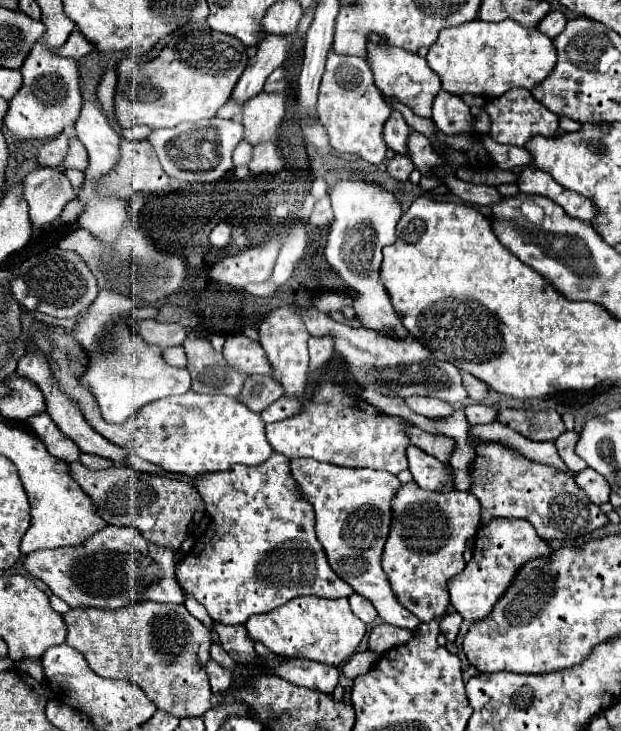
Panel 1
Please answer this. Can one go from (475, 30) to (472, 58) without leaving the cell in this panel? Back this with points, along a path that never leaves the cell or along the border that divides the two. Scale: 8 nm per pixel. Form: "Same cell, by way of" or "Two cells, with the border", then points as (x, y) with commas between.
Same cell, by way of (472, 45)

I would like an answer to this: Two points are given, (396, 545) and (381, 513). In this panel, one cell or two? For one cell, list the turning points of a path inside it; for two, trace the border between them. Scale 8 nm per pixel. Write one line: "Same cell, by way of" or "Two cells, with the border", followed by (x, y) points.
Two cells, with the border (403, 485), (392, 501), (393, 521), (386, 546), (384, 547), (381, 564), (398, 603), (421, 621)

